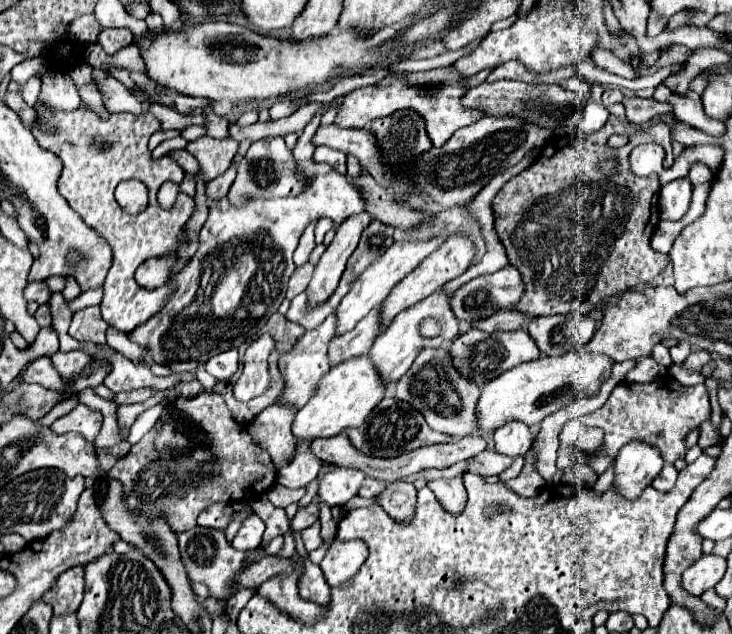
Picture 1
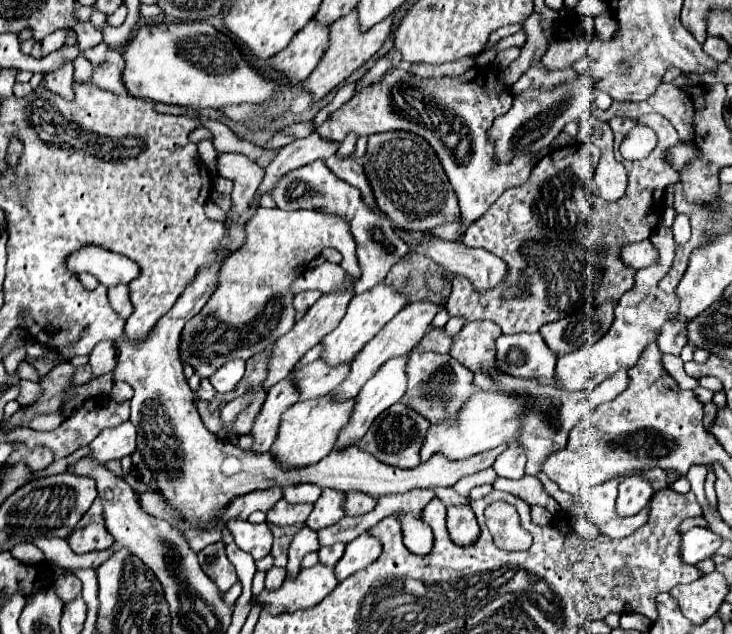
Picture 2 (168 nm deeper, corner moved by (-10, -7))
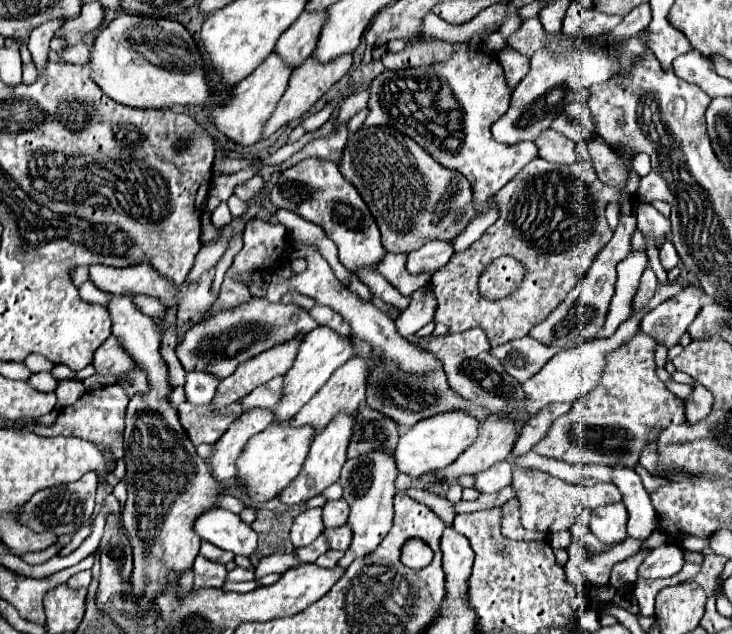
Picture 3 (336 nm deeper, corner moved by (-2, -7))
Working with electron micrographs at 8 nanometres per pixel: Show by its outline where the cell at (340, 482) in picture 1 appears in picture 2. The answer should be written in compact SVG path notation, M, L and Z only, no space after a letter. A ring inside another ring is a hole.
M324 487L320 499L314 503L314 509L312 509L306 525L312 527L314 531L334 525L338 519L344 517L344 499L346 499L344 491Z

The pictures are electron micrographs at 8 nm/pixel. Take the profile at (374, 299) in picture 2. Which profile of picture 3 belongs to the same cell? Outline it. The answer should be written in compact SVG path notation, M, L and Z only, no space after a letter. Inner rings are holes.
M320 325L314 331L310 331L308 337L304 339L304 343L300 345L298 353L296 353L294 365L284 375L280 403L276 403L276 407L270 409L274 415L274 421L284 423L284 421L292 419L310 401L310 397L314 393L318 393L318 389L330 379L330 375L352 357L352 349L354 349L352 337L342 337L326 325Z

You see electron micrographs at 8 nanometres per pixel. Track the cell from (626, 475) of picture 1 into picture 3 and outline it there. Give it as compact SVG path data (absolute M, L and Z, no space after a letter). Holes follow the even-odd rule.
M624 503L596 507L590 517L590 531L604 545L614 545L626 539L626 521L628 511Z

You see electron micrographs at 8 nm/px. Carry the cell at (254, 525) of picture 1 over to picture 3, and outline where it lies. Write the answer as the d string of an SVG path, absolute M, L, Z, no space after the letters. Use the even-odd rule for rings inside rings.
M210 509L196 517L194 531L202 541L208 541L234 555L252 555L256 551L258 535L238 515L224 509Z

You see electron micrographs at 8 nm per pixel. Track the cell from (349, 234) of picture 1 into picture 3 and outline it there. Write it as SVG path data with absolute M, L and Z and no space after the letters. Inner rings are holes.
M300 339L272 347L262 355L252 357L248 363L240 363L230 377L218 383L216 395L210 403L212 411L218 411L218 407L226 407L228 403L236 403L244 395L248 395L254 387L268 383L272 377L284 375L284 371L292 367L298 347Z

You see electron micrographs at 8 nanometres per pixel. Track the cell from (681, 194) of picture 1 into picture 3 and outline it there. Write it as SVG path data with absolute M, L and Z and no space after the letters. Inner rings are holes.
M666 241L660 249L660 263L662 263L664 271L672 271L678 265L678 255L676 255L676 249L670 241Z

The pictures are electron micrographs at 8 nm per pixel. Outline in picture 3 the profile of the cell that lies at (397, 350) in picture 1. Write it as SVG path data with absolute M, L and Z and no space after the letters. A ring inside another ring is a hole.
M356 413L354 415L338 415L320 435L314 437L314 443L308 451L308 459L304 461L304 467L300 469L298 477L280 493L280 501L286 503L286 505L296 505L296 503L306 503L308 499L312 497L318 497L322 495L322 491L326 487L330 487L332 483L338 481L340 477L340 469L346 461L346 449L348 449L348 439L352 435L352 421L354 421Z

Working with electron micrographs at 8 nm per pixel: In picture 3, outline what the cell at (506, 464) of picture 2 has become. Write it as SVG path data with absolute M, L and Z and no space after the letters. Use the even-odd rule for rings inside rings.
M500 461L488 469L484 469L480 475L474 475L474 489L478 493L496 493L504 487L508 487L512 481L512 465L508 461Z

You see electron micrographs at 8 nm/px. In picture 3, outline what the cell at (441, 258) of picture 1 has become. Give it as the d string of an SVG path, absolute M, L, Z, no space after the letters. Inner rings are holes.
M360 357L348 359L342 367L338 367L336 373L332 373L332 377L326 381L326 385L296 413L296 417L290 419L290 425L292 425L292 427L312 425L312 429L314 429L316 433L320 433L324 427L328 427L328 423L330 423L336 415L340 415L340 413L352 415L352 413L364 403L368 365L370 365L370 363L362 361Z

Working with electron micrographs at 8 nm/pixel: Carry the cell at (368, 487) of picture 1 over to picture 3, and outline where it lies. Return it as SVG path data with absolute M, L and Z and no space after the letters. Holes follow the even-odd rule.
M340 499L340 501L328 501L322 509L322 521L324 521L324 529L330 529L330 527L340 527L346 523L348 519L348 503L346 499Z

